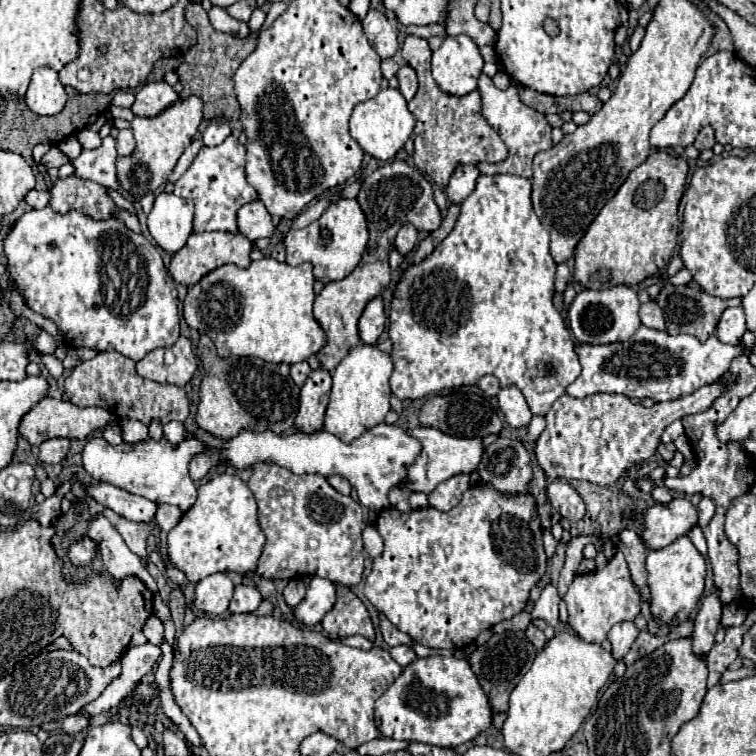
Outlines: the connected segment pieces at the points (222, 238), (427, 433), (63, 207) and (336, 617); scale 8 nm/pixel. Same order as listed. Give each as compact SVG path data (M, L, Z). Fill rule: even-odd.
M213 231L213 233L191 233L187 245L173 255L171 265L169 265L169 273L171 273L171 277L177 283L191 287L191 285L199 283L209 271L213 271L213 269L217 269L221 265L233 263L233 265L237 265L241 269L247 269L249 263L251 263L251 259L249 259L251 249L253 249L253 243L249 239L245 239L241 233L237 233L237 235L221 233L221 231Z
M417 427L411 431L411 435L415 439L419 439L423 445L421 455L417 457L415 465L409 467L409 473L407 473L407 487L417 493L431 493L441 481L451 479L453 475L473 473L477 469L477 463L481 461L483 451L485 451L483 439L479 439L479 437L473 437L473 439L451 437L451 435L445 435L443 431L433 429L433 427Z
M71 175L67 179L57 179L57 183L51 189L49 207L61 215L69 213L71 209L77 209L85 217L97 221L115 217L119 211L115 201L109 197L107 187L101 187L99 183L93 181L85 181L77 175Z
M337 585L337 603L323 617L321 625L329 637L363 635L371 641L375 639L375 629L365 605L349 587L343 585Z

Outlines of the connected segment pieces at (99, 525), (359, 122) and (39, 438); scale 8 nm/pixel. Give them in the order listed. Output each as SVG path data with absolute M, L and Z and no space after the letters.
M99 515L95 521L91 521L89 537L99 545L105 569L115 579L133 575L133 577L139 577L147 585L149 591L153 591L153 593L157 591L157 585L155 585L153 577L149 575L149 571L145 569L143 561L137 555L133 555L133 551L129 551L129 547L125 545L125 541L117 533L117 529L103 515Z
M381 89L375 97L359 103L353 109L351 115L351 137L361 145L365 153L379 161L389 161L395 157L395 153L405 145L405 141L411 137L415 127L415 117L407 109L405 97L399 93L399 89Z
M45 397L41 399L21 421L19 425L19 433L31 443L31 445L41 445L43 441L47 439L53 439L53 437L67 437L67 439L89 439L95 431L103 431L107 425L119 425L121 419L115 417L111 411L103 409L103 407L87 407L87 409L81 409L81 407L75 407L73 403L61 399L53 399L53 397Z

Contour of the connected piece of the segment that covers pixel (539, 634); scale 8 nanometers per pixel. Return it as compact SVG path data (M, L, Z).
M531 625L531 627L529 627L525 633L527 633L527 639L529 639L529 641L531 641L535 647L537 647L537 651L541 651L541 649L545 647L547 639L545 639L543 631L539 631L537 627L533 627L533 625Z

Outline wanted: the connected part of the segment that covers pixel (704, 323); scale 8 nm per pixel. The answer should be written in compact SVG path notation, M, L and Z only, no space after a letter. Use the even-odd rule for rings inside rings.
M671 283L661 289L661 293L657 297L657 303L665 313L667 333L669 335L687 333L687 335L697 337L701 343L715 333L719 317L727 307L735 307L742 304L741 298L717 299L717 297L701 291L701 287L697 287L697 285L671 285Z

